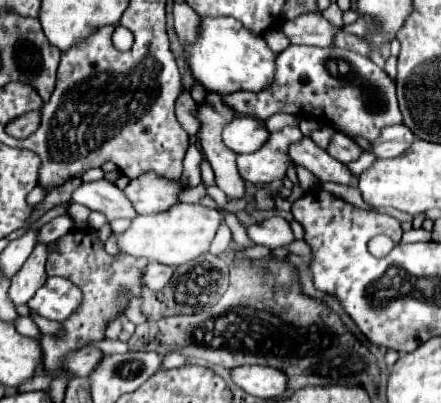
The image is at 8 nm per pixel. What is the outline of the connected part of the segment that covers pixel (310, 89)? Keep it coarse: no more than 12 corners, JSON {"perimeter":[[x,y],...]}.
{"perimeter":[[291,45],[259,93],[223,101],[261,121],[321,117],[367,141],[401,123],[369,57]]}

